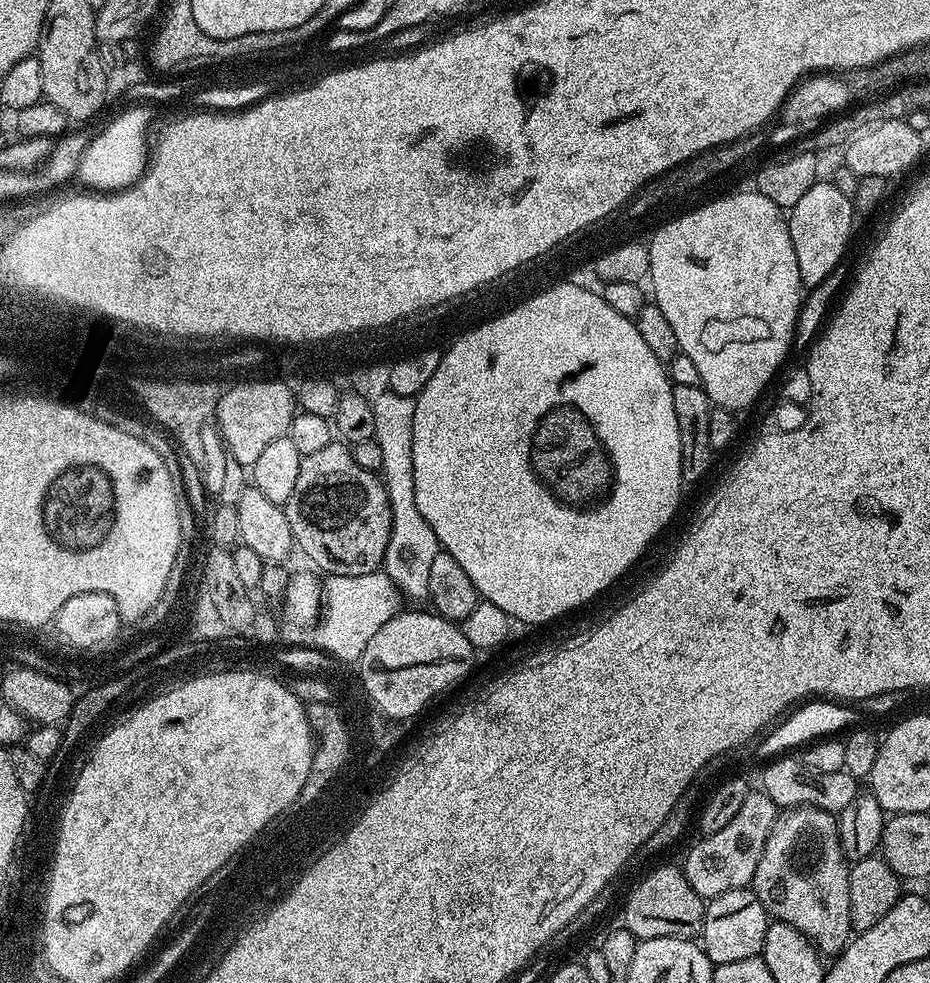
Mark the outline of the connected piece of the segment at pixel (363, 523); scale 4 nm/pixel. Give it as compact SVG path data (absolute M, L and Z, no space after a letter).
M331 442L324 446L322 450L315 451L314 454L310 454L301 459L300 469L298 470L298 483L294 485L294 494L290 494L287 504L283 505L283 510L288 519L288 528L292 532L295 547L299 551L301 548L324 571L324 574L331 574L333 576L361 576L362 574L381 571L384 555L386 554L386 546L390 542L390 526L392 525L390 498L386 494L386 486L384 485L383 479L377 473L358 466L358 462L354 462L352 449L347 443Z

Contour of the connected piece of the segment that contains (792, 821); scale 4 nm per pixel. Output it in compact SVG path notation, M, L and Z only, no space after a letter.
M789 808L776 817L750 887L773 921L794 926L794 930L807 936L825 957L835 958L854 935L850 922L849 867L850 861L840 845L840 826L833 813L821 808Z

